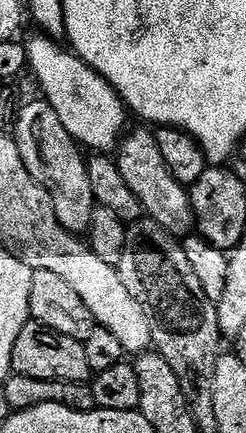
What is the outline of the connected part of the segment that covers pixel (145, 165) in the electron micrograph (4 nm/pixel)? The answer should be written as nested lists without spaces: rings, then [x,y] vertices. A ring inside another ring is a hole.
[[[151,128],[134,129],[120,142],[118,156],[115,158],[116,165],[122,171],[122,179],[126,179],[126,187],[130,187],[134,195],[138,195],[138,203],[142,203],[150,220],[158,223],[173,237],[183,238],[193,232],[196,223],[189,190],[178,183],[174,175],[170,175],[170,167],[166,167],[166,162],[158,151],[155,132]]]

